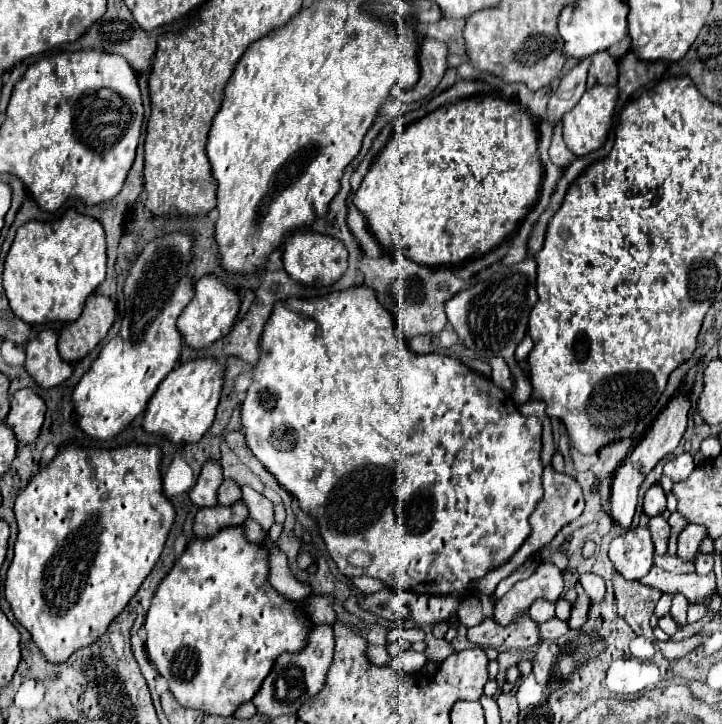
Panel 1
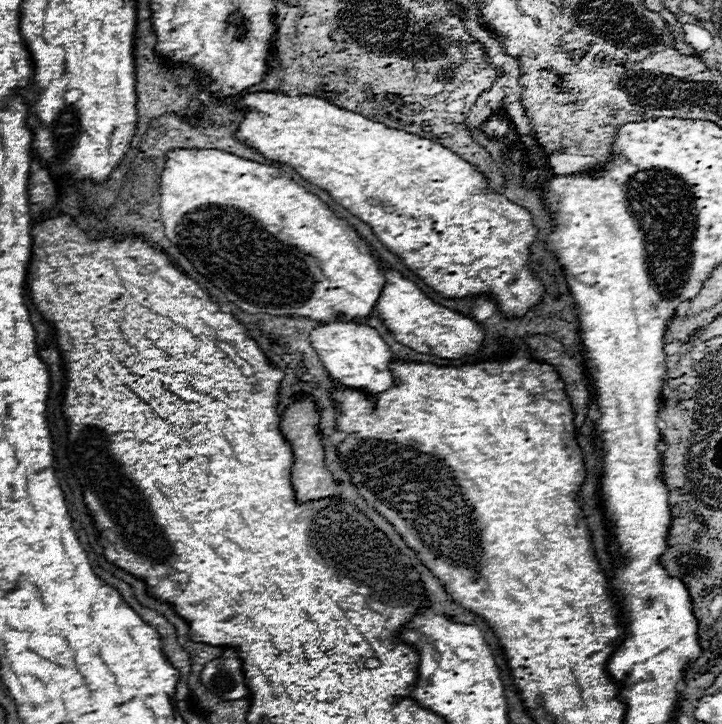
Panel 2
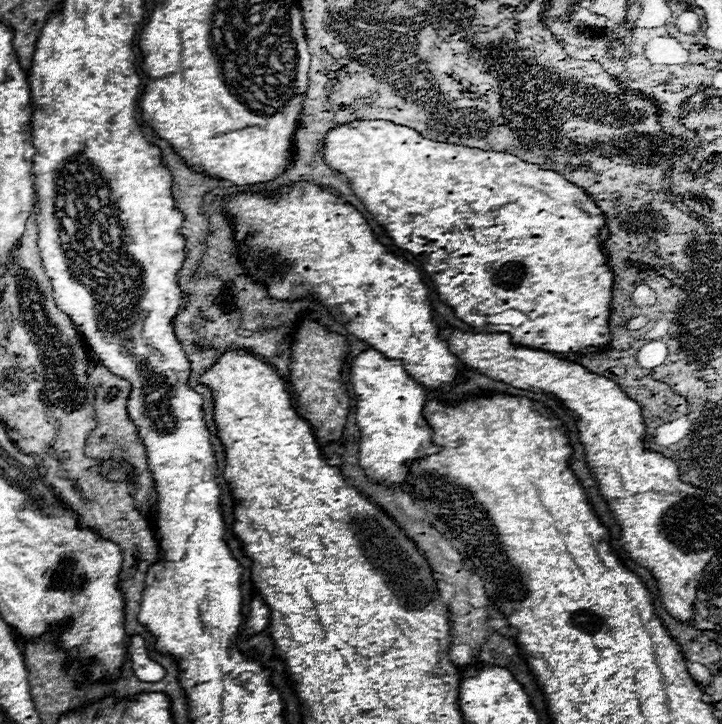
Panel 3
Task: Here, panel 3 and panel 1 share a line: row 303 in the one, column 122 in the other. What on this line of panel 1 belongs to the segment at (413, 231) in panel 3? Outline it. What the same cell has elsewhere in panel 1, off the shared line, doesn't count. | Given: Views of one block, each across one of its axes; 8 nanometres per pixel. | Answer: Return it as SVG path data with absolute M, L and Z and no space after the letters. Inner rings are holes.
M136 442L126 444L124 448L82 448L80 444L68 444L62 446L62 450L54 456L52 462L40 464L40 470L30 478L28 486L18 492L16 504L14 504L14 514L18 520L18 538L14 544L14 558L6 574L6 586L4 586L4 596L16 616L16 620L30 632L34 644L40 648L40 652L46 656L48 662L60 664L68 660L72 652L78 648L94 644L108 628L108 624L128 606L130 598L136 594L144 578L150 574L154 568L156 560L160 558L160 552L164 548L164 542L172 530L176 510L172 502L164 496L162 490L162 474L160 474L160 462L162 462L162 448L160 446L142 446Z

